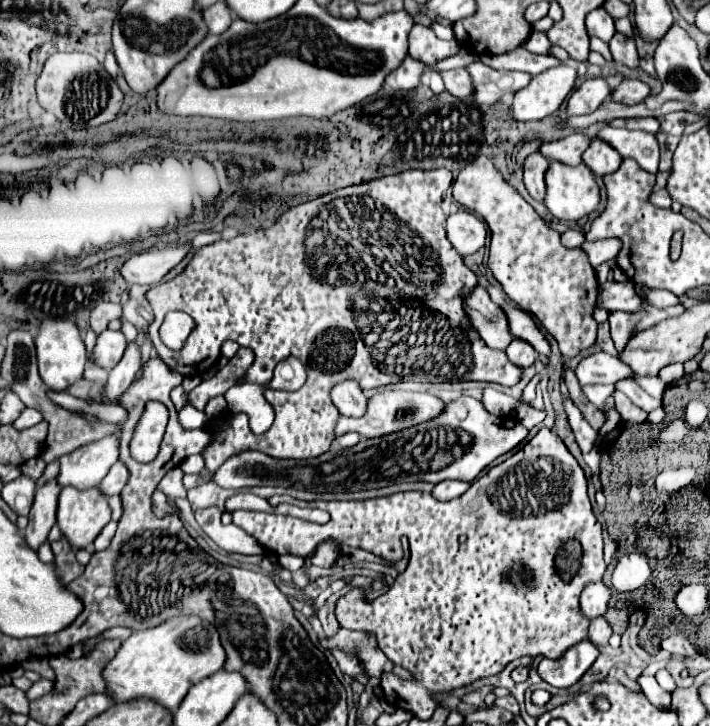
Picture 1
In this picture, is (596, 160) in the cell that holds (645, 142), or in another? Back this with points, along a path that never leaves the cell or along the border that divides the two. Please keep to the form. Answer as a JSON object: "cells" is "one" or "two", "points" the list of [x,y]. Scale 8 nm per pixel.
{"cells":"two","points":[[598,138],[605,140],[607,143],[609,143],[610,146],[613,146],[615,149],[617,149],[617,151],[619,151],[619,153],[624,158]]}

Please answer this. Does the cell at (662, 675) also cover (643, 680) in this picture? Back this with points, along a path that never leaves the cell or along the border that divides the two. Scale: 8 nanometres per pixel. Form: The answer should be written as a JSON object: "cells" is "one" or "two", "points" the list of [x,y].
{"cells":"two","points":[[655,676],[659,685],[665,691],[672,693]]}

